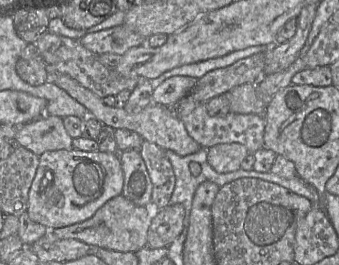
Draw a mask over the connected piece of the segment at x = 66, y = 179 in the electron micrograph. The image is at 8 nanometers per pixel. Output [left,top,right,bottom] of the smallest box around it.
[27,149,123,230]

